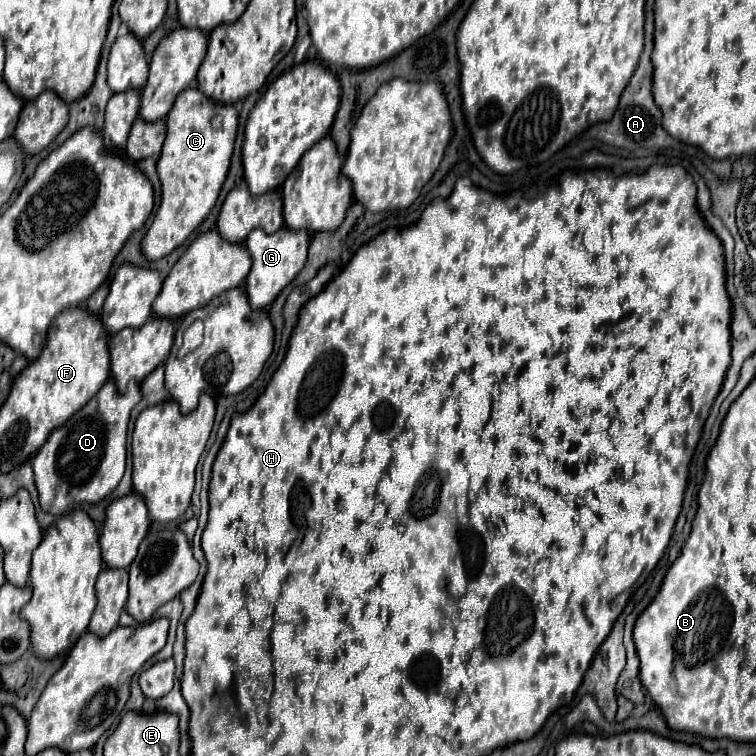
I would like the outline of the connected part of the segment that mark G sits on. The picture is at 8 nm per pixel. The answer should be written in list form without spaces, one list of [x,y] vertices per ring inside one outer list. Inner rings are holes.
[[[287,227],[271,235],[263,233],[263,229],[253,229],[249,233],[245,247],[251,255],[251,271],[247,275],[245,293],[253,309],[267,309],[273,303],[273,299],[281,293],[281,289],[297,277],[297,273],[305,265],[309,241],[311,241],[311,235],[307,231],[291,231]]]

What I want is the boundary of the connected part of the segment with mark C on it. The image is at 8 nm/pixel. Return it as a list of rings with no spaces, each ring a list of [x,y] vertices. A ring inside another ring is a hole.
[[[189,87],[173,103],[167,115],[167,139],[157,161],[161,179],[161,205],[153,225],[141,241],[141,253],[149,261],[157,261],[177,249],[211,213],[219,191],[227,179],[231,153],[237,135],[237,109],[229,103],[215,103],[197,87]],[[223,115],[223,125],[215,129],[211,119]]]

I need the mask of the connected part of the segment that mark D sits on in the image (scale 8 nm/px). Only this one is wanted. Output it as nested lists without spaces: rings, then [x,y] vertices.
[[[107,381],[79,413],[75,413],[63,427],[49,435],[47,443],[33,459],[39,503],[45,513],[61,515],[75,503],[97,505],[119,485],[127,457],[125,445],[129,413],[139,403],[139,399],[139,383],[131,381],[127,391],[119,393],[115,383]]]

